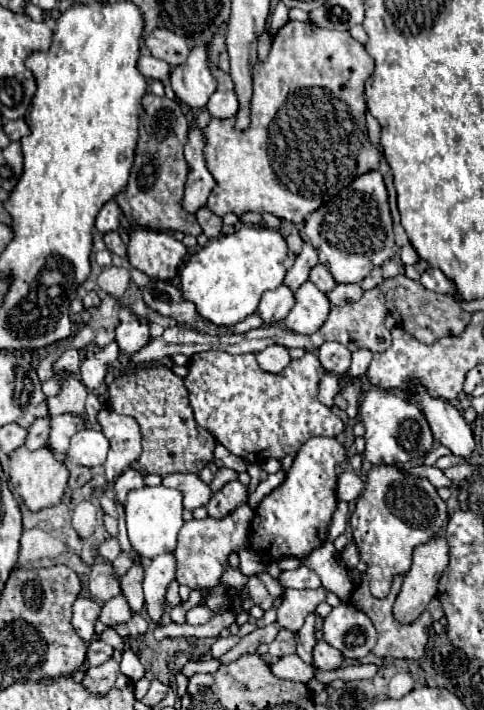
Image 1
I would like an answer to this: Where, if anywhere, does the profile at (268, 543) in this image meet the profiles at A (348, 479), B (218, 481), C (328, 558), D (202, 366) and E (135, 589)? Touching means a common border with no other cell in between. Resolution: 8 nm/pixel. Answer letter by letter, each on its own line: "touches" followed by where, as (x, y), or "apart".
A: touches (335, 488)
B: apart
C: touches (314, 549)
D: touches (311, 438)
E: apart

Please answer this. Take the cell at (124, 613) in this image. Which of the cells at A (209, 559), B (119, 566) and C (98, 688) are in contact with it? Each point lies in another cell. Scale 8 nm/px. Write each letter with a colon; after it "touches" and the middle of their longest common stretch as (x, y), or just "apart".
A: apart
B: apart
C: apart

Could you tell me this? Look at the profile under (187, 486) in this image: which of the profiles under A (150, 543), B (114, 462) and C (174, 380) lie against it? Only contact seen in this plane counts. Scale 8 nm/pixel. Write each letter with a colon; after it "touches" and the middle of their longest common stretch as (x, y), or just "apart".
A: touches (176, 490)
B: apart
C: touches (182, 472)

